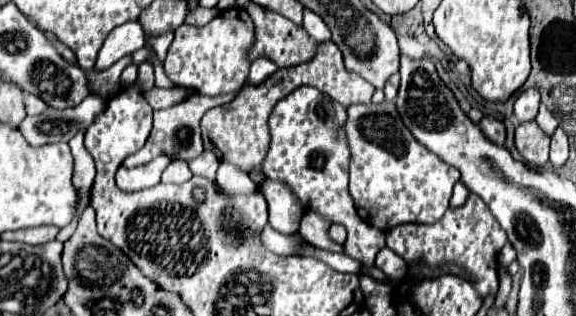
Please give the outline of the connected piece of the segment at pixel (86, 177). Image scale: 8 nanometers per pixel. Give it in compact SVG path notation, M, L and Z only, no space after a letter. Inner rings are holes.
M76 133L72 139L70 139L70 149L72 149L72 155L74 155L74 161L76 161L76 175L74 175L74 183L76 187L82 189L82 201L80 201L80 209L82 205L86 205L86 199L88 199L88 193L90 193L90 187L94 183L94 161L92 157L88 155L84 143L82 143L82 137L84 133Z

